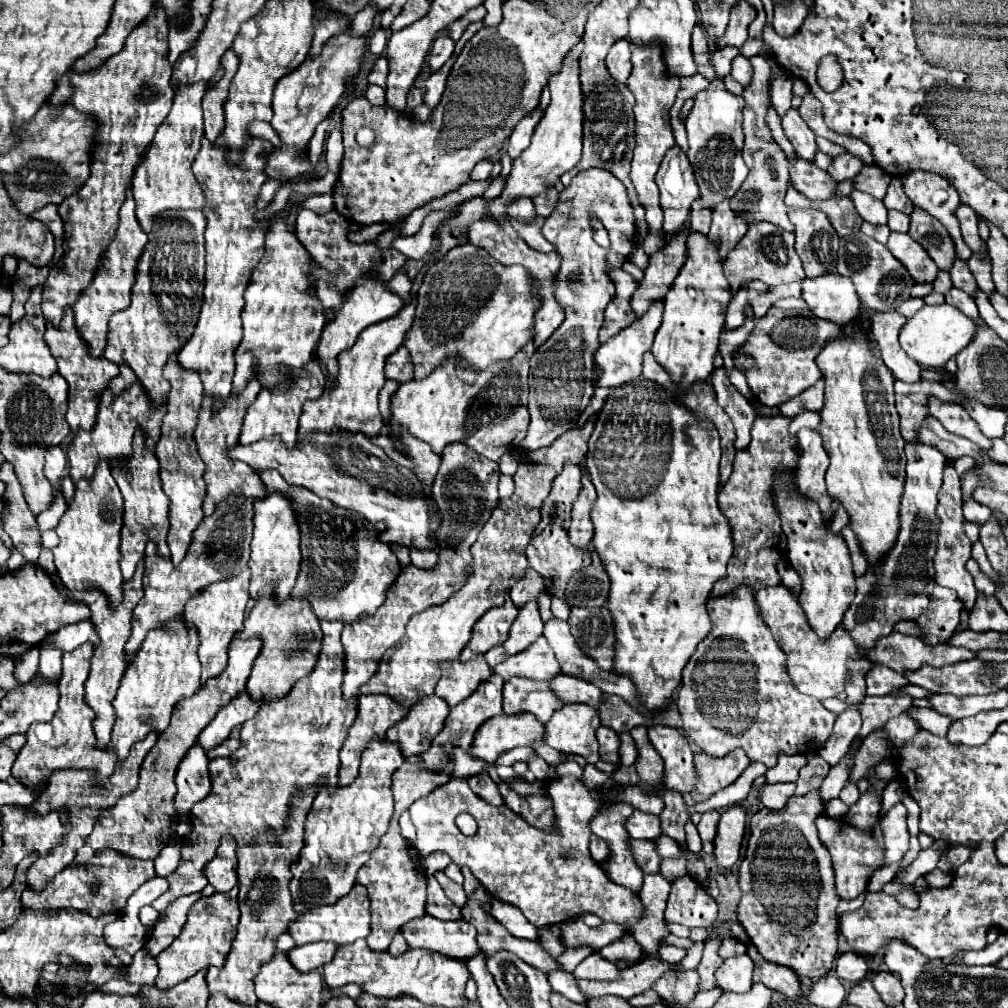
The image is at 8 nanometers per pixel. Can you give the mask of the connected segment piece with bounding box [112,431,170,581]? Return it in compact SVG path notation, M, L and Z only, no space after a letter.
M138 431L138 435L134 435L134 447L132 447L132 457L130 463L126 463L126 467L114 467L112 469L112 477L116 479L122 497L124 497L124 527L122 527L122 575L124 581L132 579L138 561L144 557L144 547L148 541L154 541L158 545L158 555L162 555L164 559L170 557L168 555L168 545L166 545L166 533L170 523L168 523L168 513L170 513L170 499L166 499L166 493L162 491L160 479L158 479L158 457L154 455L154 451L146 449L144 445L144 435L142 431Z

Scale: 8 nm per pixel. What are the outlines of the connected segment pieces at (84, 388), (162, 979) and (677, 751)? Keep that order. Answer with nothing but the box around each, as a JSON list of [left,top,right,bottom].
[[46,307,118,433],[156,887,240,989],[648,725,698,795]]

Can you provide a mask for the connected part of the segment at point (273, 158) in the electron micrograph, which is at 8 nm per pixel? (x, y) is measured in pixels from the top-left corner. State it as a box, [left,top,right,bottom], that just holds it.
[266,31,366,181]

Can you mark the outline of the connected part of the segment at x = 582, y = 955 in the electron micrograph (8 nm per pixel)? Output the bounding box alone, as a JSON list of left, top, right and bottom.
[556,947,594,971]

